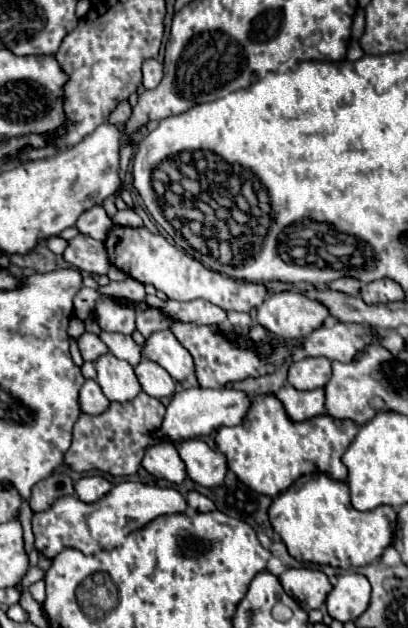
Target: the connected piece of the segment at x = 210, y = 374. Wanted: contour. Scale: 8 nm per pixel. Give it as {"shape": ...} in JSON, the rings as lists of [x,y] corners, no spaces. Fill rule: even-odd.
{"shape":[[[173,322],[173,334],[179,338],[179,342],[191,352],[195,360],[195,374],[201,388],[223,388],[227,382],[237,382],[249,376],[261,376],[275,370],[275,364],[283,362],[283,358],[293,350],[289,344],[283,344],[281,340],[273,340],[275,350],[267,360],[261,360],[251,344],[249,338],[229,340],[225,334],[217,332],[213,326],[197,326],[187,322]]]}

